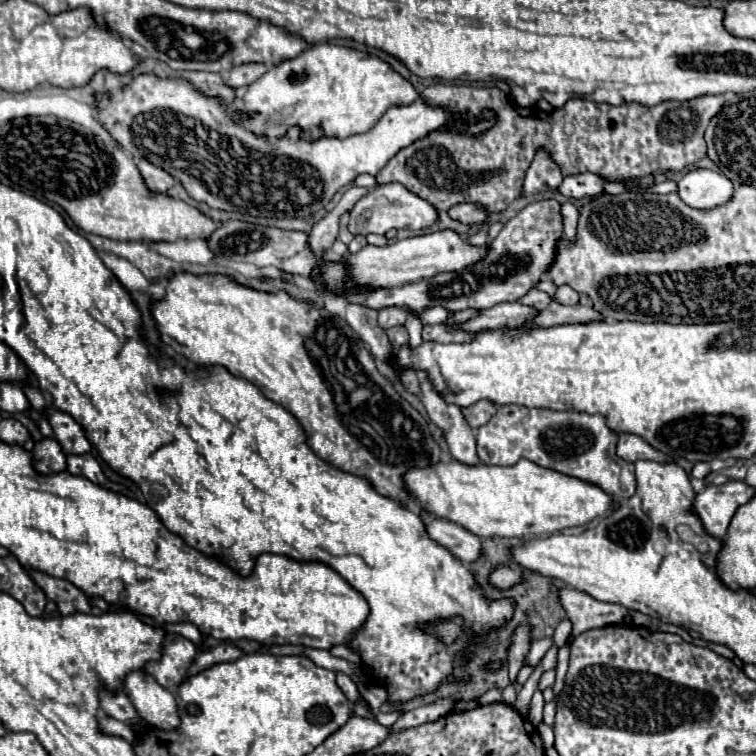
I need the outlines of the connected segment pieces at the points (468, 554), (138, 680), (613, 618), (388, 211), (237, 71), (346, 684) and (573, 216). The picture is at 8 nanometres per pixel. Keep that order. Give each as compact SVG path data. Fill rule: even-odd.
M433 519L431 523L425 525L425 529L433 541L447 547L465 565L471 565L473 561L477 561L483 555L481 539L477 535L473 535L471 531L459 527L453 521Z
M143 669L127 673L123 679L123 689L147 725L163 729L175 729L179 725L175 695L161 687Z
M563 587L561 593L561 605L567 611L567 617L573 623L571 637L577 637L583 631L605 627L605 625L619 625L623 617L631 611L627 611L621 605L615 603L603 603L593 599L591 595L585 595L585 591L577 591L573 587Z
M387 183L387 185L377 185L355 203L355 207L349 211L349 231L353 235L367 235L367 233L383 235L389 229L419 231L435 223L435 219L437 219L437 211L433 209L433 205L413 195L407 187L401 187L401 183Z
M243 63L243 65L235 65L231 71L229 71L229 77L227 77L227 85L237 89L237 87L247 87L249 83L253 83L255 79L259 79L263 73L267 71L267 65L265 63Z
M338 672L336 674L336 683L352 704L362 699L362 696L358 691L357 685L355 685L355 683L351 681L351 677L349 677L349 675Z
M561 203L561 215L563 215L563 229L565 229L565 237L569 241L575 239L575 233L577 233L577 207L573 203Z

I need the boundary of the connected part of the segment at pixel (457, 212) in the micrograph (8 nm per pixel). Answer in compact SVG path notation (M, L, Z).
M477 203L453 205L447 213L449 213L451 219L461 221L461 223L483 223L489 215L489 211L483 205L477 205Z

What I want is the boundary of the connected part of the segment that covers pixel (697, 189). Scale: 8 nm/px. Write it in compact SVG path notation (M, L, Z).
M693 169L677 181L679 197L697 209L713 209L731 199L733 183L711 169Z

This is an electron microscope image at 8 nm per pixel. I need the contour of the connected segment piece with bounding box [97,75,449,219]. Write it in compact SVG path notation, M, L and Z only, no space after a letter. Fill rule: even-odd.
M139 75L131 81L131 85L123 87L123 93L115 101L101 103L97 107L99 117L111 129L113 137L119 141L125 153L133 157L143 157L153 165L159 165L167 173L171 173L187 193L195 201L203 201L213 209L223 211L239 211L253 217L311 217L319 209L323 209L331 197L345 185L349 185L357 175L371 173L377 175L387 161L403 147L413 141L425 137L427 133L441 129L449 121L449 113L439 107L429 107L419 97L415 103L407 107L391 107L375 127L367 133L351 135L347 139L319 139L315 143L307 143L297 135L297 127L291 127L283 139L261 139L239 125L233 119L239 115L237 111L227 113L219 99L211 99L201 95L191 83L169 77L155 75Z

